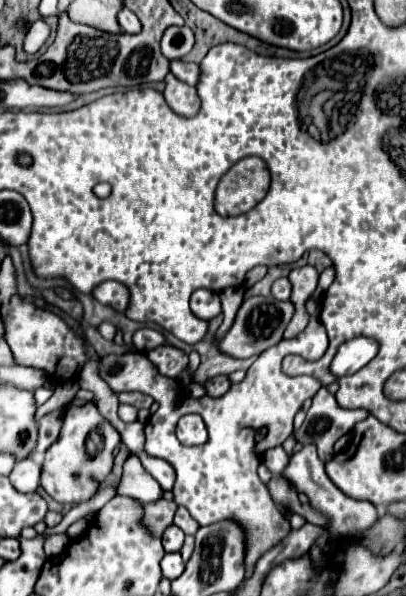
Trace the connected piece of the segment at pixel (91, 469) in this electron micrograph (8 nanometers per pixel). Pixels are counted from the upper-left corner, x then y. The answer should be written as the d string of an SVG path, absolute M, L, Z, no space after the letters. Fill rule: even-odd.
M73 399L65 409L63 429L59 439L45 453L41 487L59 503L83 503L91 499L113 469L115 447L119 443L121 443L119 433L99 415L95 403L83 403L79 399ZM93 433L99 433L101 437L97 451L93 451L95 455L87 451L87 437L91 437Z

